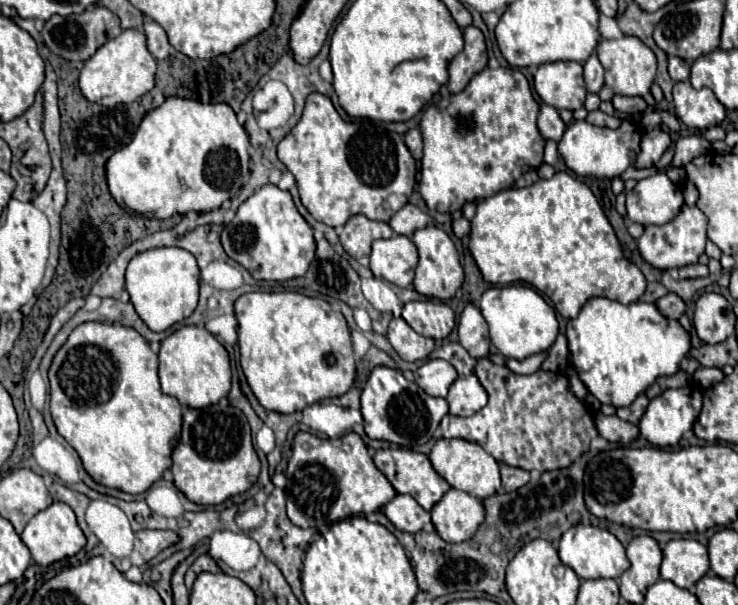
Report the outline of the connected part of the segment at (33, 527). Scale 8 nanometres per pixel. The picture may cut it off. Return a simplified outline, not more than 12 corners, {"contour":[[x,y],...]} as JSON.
{"contour":[[52,502],[20,538],[40,566],[86,544],[72,508]]}

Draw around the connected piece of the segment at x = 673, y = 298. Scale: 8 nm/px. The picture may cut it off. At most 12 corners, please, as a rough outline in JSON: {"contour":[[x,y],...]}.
{"contour":[[666,294],[656,302],[664,318],[678,320],[684,314],[684,300]]}

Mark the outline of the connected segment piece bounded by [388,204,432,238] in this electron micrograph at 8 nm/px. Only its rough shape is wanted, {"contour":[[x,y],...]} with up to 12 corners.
{"contour":[[406,204],[390,218],[396,234],[412,236],[428,226],[430,216]]}

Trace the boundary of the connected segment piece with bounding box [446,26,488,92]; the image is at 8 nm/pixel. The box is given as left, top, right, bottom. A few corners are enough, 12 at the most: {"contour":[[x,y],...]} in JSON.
{"contour":[[464,28],[464,48],[448,64],[448,90],[462,92],[486,68],[482,32]]}

